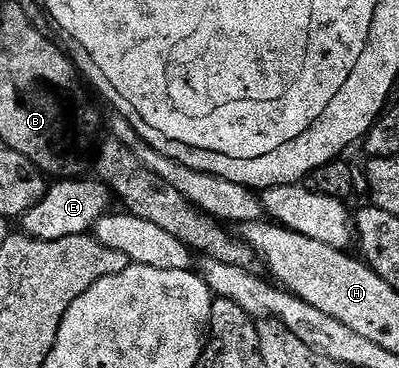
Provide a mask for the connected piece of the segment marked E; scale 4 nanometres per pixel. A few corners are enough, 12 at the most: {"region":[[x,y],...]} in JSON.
{"region":[[102,181],[48,184],[23,214],[38,241],[82,237],[112,208]]}

